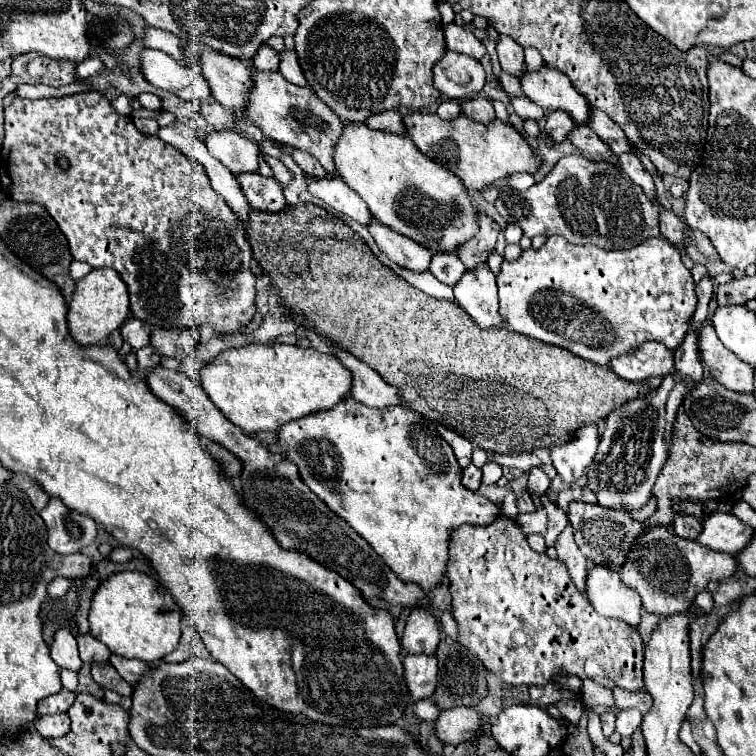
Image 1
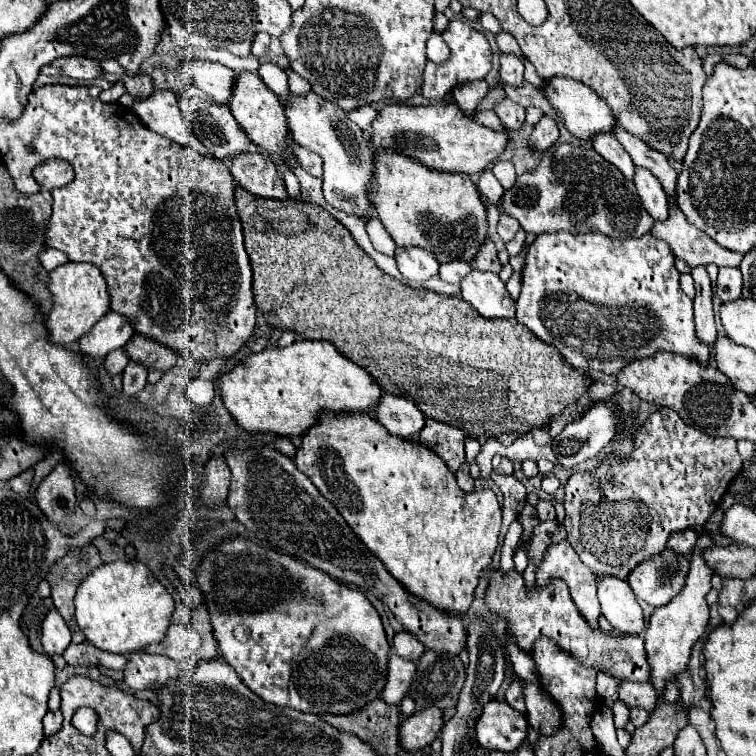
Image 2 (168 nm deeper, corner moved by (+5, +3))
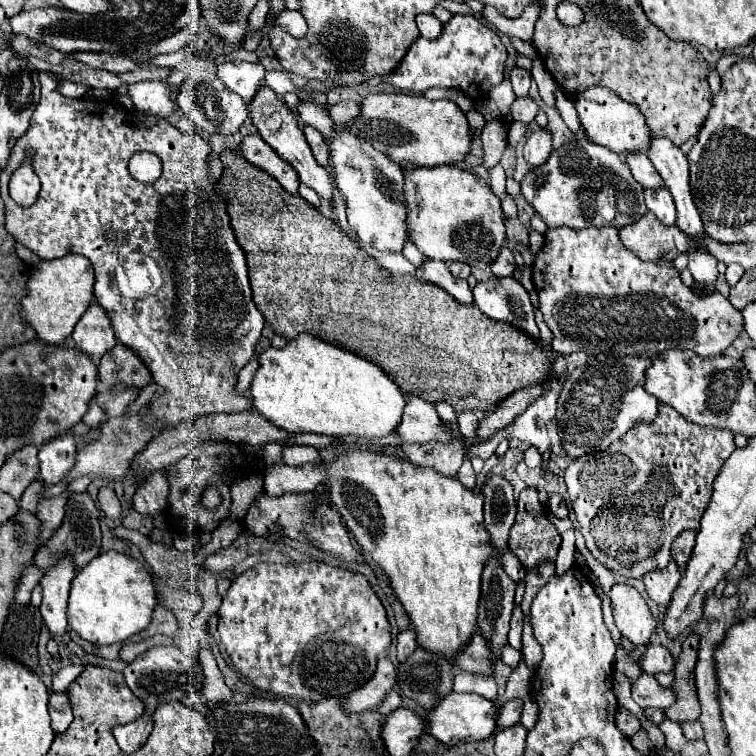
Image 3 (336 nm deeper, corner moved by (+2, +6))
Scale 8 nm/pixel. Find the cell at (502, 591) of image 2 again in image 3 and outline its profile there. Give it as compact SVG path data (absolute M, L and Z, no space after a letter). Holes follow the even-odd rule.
M657 636L651 638L651 642L643 650L643 660L641 660L643 672L645 674L657 674L657 672L673 672L675 660L671 652L659 642Z

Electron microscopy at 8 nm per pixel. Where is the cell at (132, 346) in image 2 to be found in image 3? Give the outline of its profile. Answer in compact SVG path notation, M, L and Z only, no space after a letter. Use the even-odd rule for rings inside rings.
M117 344L113 350L103 354L99 364L99 380L113 388L117 384L145 388L151 382L147 366L127 346Z

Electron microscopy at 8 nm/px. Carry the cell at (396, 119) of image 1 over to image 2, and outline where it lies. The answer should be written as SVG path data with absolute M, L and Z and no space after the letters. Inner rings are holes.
M364 105L362 109L354 109L348 113L348 117L364 131L364 133L370 133L370 125L374 121L374 117L378 117L378 111L370 105Z

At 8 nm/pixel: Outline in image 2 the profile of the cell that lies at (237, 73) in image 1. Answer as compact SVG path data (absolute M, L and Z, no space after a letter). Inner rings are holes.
M238 71L238 81L234 81L232 97L228 101L230 111L238 125L246 131L246 135L264 149L272 159L282 159L282 153L288 151L288 135L286 135L286 117L278 97L264 85L264 81L252 71Z

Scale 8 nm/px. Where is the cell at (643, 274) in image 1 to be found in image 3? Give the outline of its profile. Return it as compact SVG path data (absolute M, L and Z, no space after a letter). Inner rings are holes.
M549 228L545 234L545 244L543 250L535 256L535 264L533 264L533 282L537 286L537 294L539 294L539 310L543 312L543 318L547 322L547 326L553 332L553 350L561 352L565 356L579 352L579 350L587 350L587 354L601 354L601 352L613 352L613 356L629 356L629 354L659 354L663 350L669 348L679 348L679 350L693 350L699 356L721 356L731 344L733 340L739 336L739 332L743 330L743 318L741 312L737 308L731 306L731 302L721 296L719 292L713 292L709 296L695 296L679 278L679 272L673 268L671 262L641 262L631 250L627 250L615 228L585 228L585 230L573 230L573 228Z

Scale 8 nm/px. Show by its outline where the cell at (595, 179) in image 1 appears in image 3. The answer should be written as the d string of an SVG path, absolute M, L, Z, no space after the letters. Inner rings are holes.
M575 138L569 144L569 150L553 150L543 166L533 168L525 176L521 190L525 200L535 208L535 212L539 212L549 228L623 228L637 222L647 210L643 186L635 182L625 160L587 138Z

